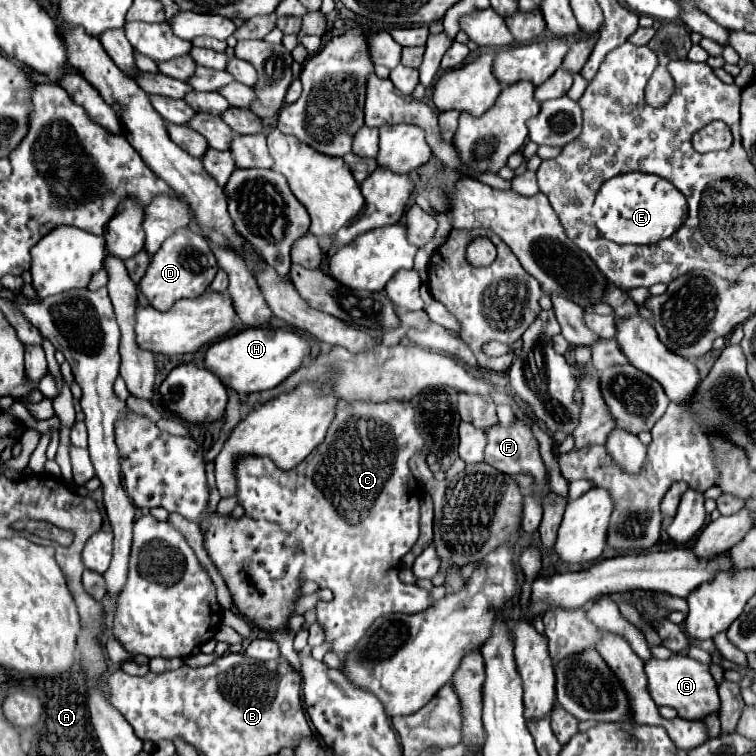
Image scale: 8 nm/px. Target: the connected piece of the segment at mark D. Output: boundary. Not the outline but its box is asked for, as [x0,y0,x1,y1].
[139,227,219,311]

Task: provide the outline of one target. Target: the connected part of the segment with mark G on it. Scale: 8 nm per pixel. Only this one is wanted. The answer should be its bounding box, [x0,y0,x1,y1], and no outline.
[645,653,719,719]

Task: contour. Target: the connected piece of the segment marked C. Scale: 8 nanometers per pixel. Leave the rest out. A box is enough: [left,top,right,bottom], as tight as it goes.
[235,399,435,657]

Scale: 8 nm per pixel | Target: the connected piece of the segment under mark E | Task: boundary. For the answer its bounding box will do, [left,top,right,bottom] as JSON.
[593,173,687,245]

